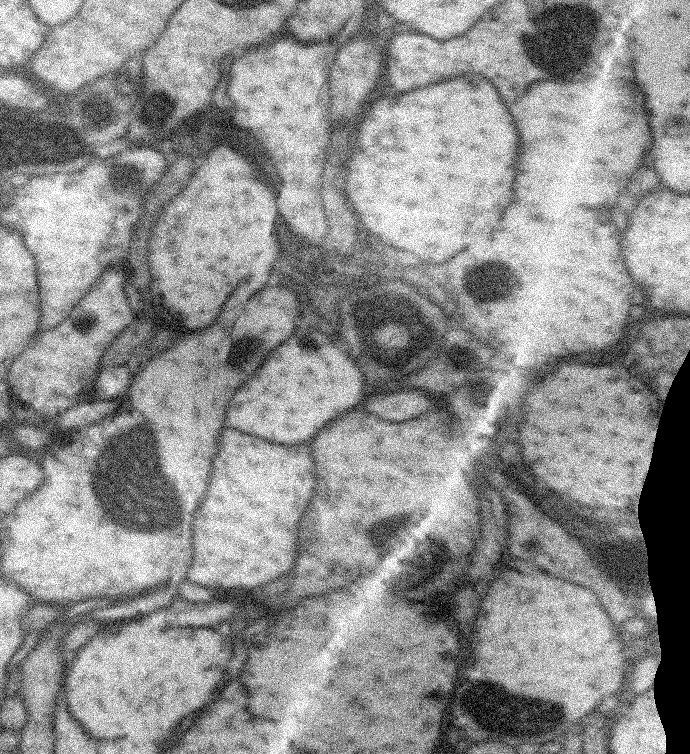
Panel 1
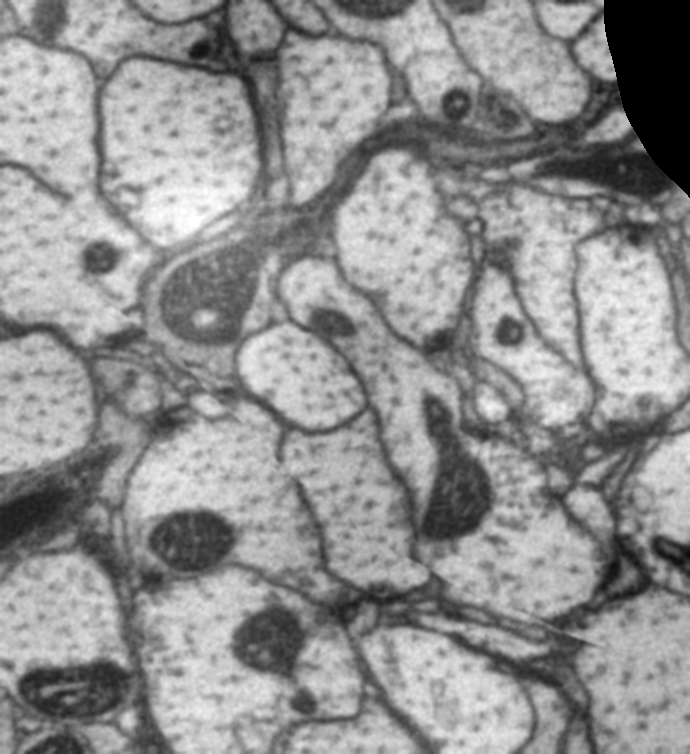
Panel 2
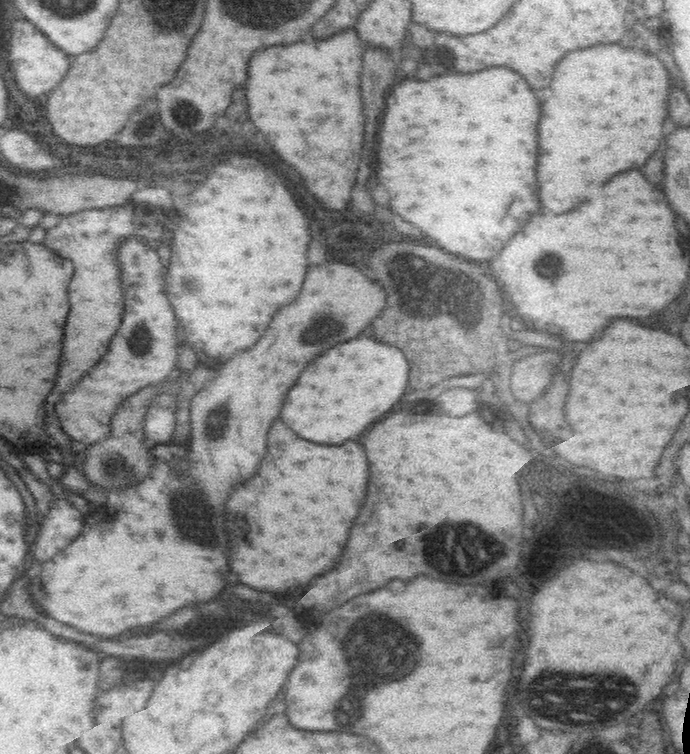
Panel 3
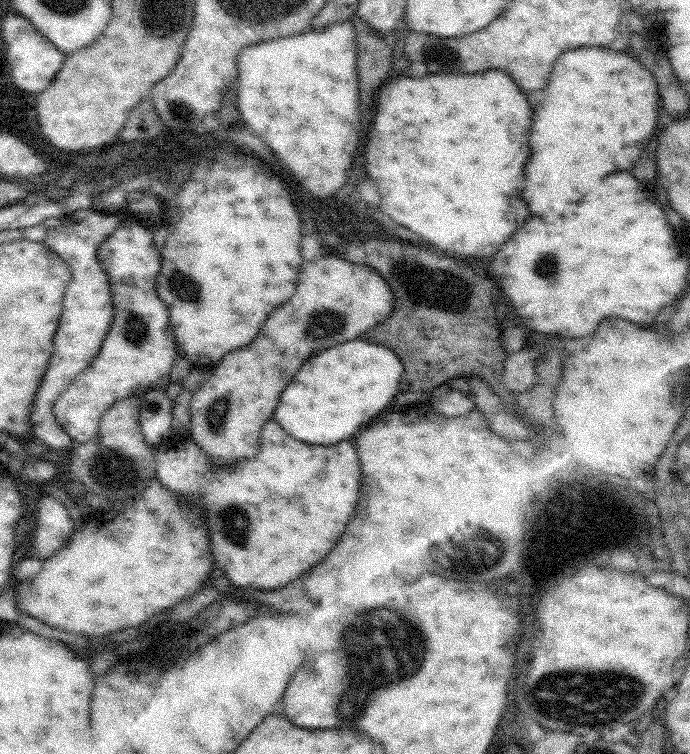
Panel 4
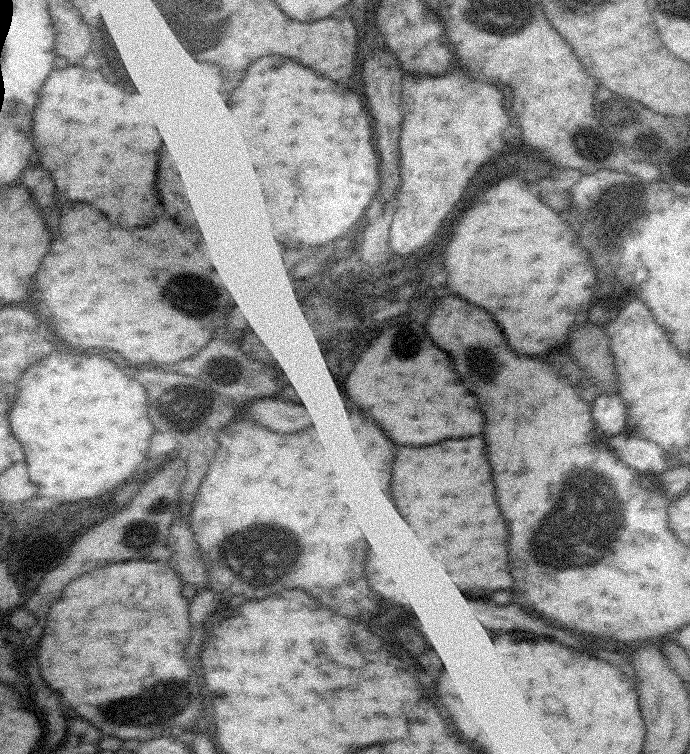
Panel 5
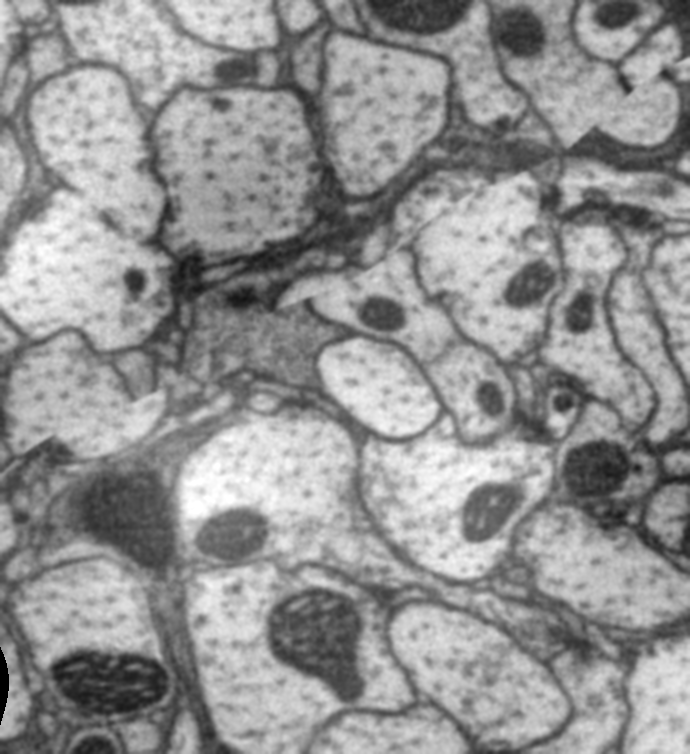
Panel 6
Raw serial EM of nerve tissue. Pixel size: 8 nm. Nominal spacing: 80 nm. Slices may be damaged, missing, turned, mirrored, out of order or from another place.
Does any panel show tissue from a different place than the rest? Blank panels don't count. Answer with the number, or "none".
none

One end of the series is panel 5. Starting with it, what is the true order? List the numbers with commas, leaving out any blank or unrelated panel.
5, 1, 2, 3, 4, 6

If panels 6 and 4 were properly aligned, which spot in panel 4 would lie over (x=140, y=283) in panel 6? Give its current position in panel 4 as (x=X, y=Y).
(x=540, y=268)

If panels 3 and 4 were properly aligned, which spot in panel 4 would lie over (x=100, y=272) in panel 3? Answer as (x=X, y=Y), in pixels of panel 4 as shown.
(x=96, y=273)

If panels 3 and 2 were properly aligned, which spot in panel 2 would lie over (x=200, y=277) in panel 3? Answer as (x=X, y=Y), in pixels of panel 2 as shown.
(x=446, y=260)

